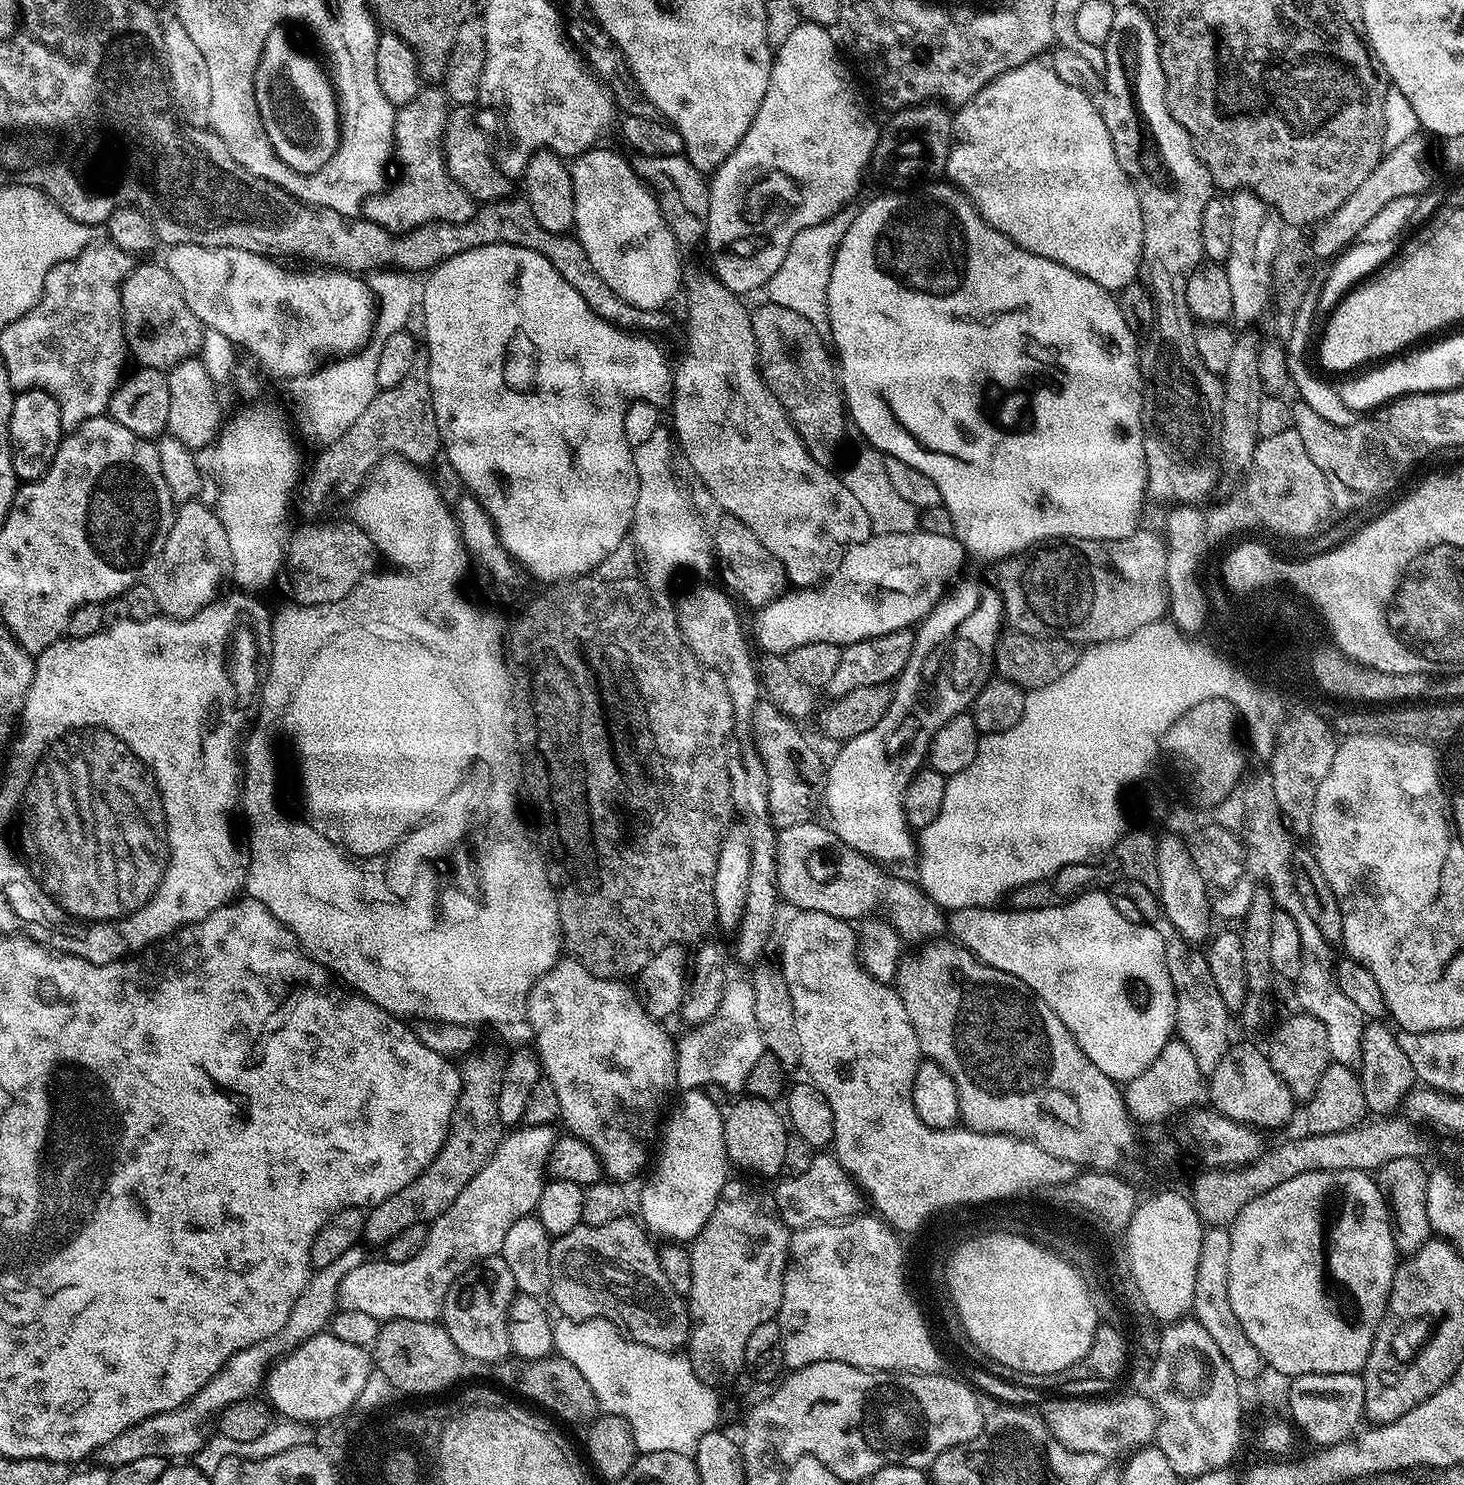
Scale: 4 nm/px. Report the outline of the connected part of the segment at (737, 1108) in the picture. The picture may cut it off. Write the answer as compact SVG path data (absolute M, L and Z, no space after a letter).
M744 1096L725 1113L721 1141L727 1151L729 1161L736 1165L762 1174L774 1174L783 1169L786 1156L786 1142L790 1135L783 1115L767 1100Z

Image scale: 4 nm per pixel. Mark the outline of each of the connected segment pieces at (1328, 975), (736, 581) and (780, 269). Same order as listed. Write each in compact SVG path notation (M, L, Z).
M1312 928L1312 940L1304 940L1302 952L1308 952L1308 968L1304 968L1304 980L1300 982L1300 999L1295 1003L1301 1013L1318 1018L1326 1026L1326 1038L1330 1042L1330 1054L1337 1064L1356 1066L1362 1054L1362 1034L1366 1017L1350 1002L1336 984L1336 977L1330 965L1333 963L1330 942L1322 930Z
M727 514L721 517L716 524L716 548L714 547L714 550L718 555L719 563L720 560L724 563L724 576L728 579L729 586L732 587L731 595L741 605L742 603L749 604L752 610L759 610L771 600L784 595L789 587L786 570L782 562L778 562L778 558L774 558L774 554L770 554L770 550L766 550L762 542L758 542L754 530L750 530L746 522Z
M841 210L829 220L798 230L787 248L783 249L781 256L784 257L776 268L776 276L774 272L770 280L771 303L784 303L787 308L798 310L798 314L802 314L802 318L806 318L816 327L818 334L825 338L831 337L832 334L832 328L828 325L828 270L832 267L832 255L848 228L849 219L849 213Z

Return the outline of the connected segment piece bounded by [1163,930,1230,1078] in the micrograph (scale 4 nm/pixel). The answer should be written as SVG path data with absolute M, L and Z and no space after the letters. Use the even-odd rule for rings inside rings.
M1175 930L1165 931L1163 937L1166 968L1170 974L1170 982L1176 991L1174 1032L1182 1042L1186 1042L1186 1046L1190 1046L1190 1054L1194 1054L1194 1062L1198 1062L1201 1077L1207 1078L1212 1075L1214 1066L1218 1066L1224 1051L1230 1047L1230 1039L1228 1040L1230 1013L1222 1002L1218 989L1214 986L1207 955L1182 939Z

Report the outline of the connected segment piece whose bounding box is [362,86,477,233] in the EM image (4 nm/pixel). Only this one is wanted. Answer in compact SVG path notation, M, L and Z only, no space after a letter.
M424 86L421 87L420 92L415 96L410 102L399 105L396 108L396 121L394 122L394 156L398 161L400 159L400 172L404 177L397 182L396 185L391 188L391 186L385 187L383 190L371 195L367 200L364 201L362 205L363 215L368 215L370 219L376 224L381 224L384 228L400 228L401 233L406 233L412 228L416 228L419 224L434 224L437 220L445 220L451 224L461 224L470 219L471 216L476 212L477 205L474 203L472 195L470 195L466 190L462 190L462 186L458 186L458 182L454 182L454 178L450 178L448 173L448 167L444 161L444 126L448 123L450 119L450 101L448 98L448 93L444 91L443 87L440 86Z

